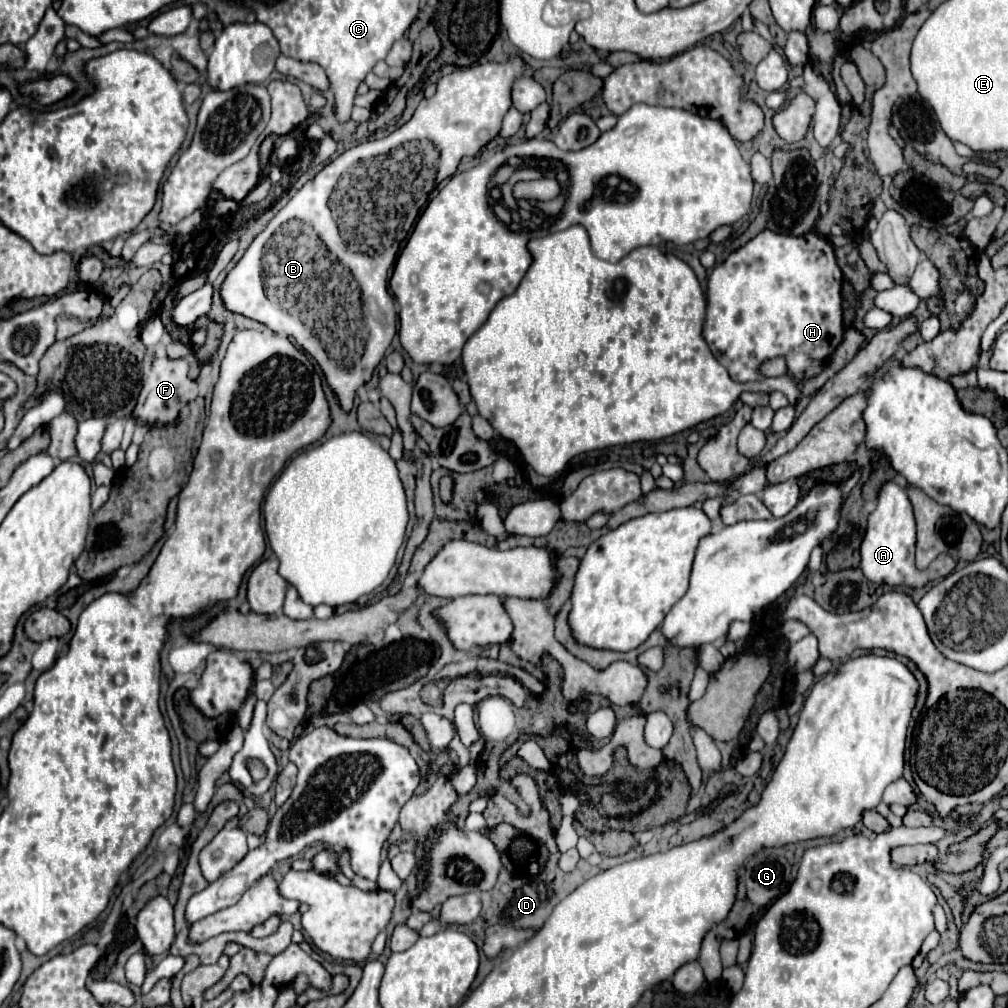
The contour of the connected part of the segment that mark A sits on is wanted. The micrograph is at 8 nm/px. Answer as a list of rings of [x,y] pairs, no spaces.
[[[884,482],[878,494],[878,506],[868,516],[868,528],[860,546],[860,568],[874,584],[888,586],[924,586],[930,580],[946,578],[956,568],[956,560],[948,554],[938,556],[926,570],[918,570],[915,566],[916,522],[912,514],[912,504],[908,494],[896,482]]]

